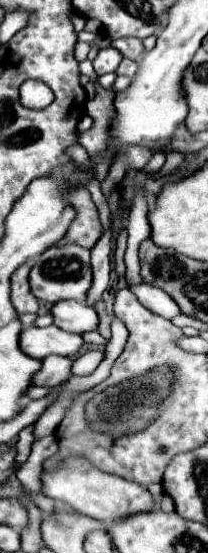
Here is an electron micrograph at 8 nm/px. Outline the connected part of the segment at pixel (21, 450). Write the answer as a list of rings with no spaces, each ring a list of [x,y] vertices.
[[[32,424],[32,426],[26,426],[26,428],[18,434],[18,442],[16,442],[18,454],[16,454],[16,458],[20,460],[20,464],[24,464],[24,460],[26,460],[28,454],[30,454],[30,446],[32,446],[32,440],[34,440],[34,438],[30,438],[32,432],[34,432],[34,424]]]

